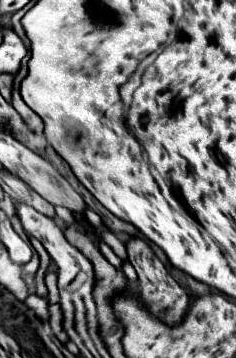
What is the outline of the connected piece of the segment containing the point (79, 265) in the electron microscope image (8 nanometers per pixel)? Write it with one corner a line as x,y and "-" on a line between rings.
17,205
17,215
21,219
23,229
29,235
37,237
55,261
61,289
65,289
65,285
69,285
79,271
91,275
91,261
87,261
87,257
83,257
83,253
79,253
79,249
75,249
63,237
61,227
53,219
31,209
29,205

